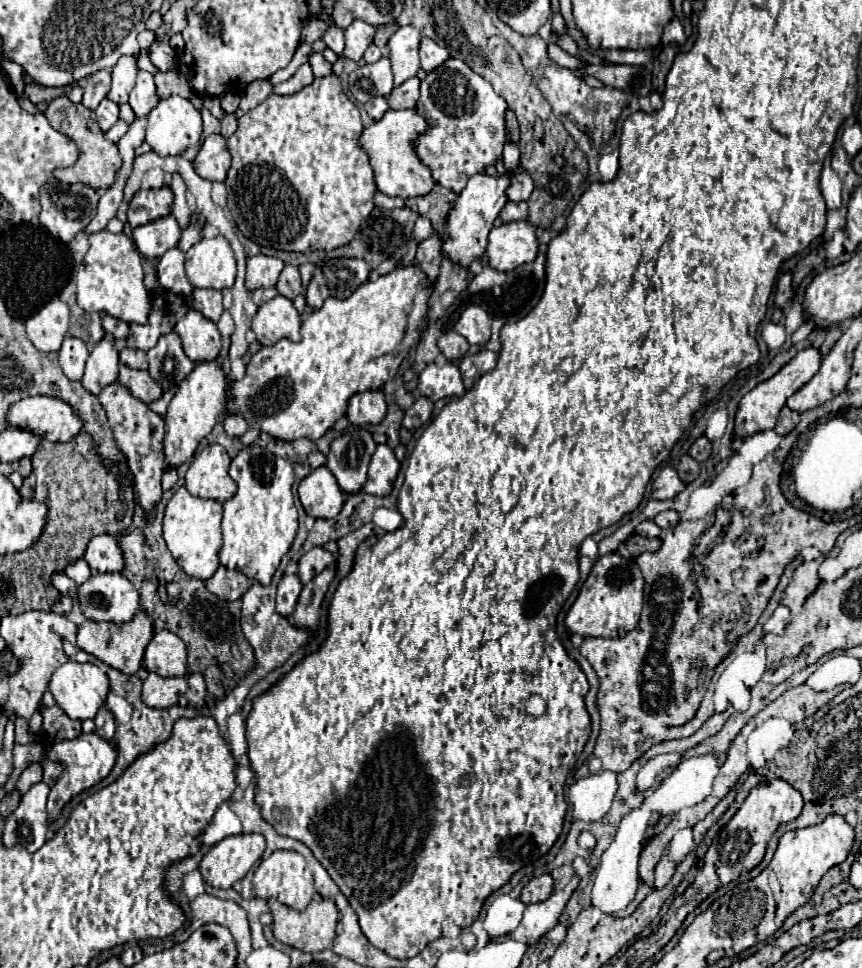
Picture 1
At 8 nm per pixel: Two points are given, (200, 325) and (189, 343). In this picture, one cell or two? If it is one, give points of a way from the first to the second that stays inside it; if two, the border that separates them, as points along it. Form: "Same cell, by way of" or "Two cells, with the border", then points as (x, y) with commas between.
Same cell, by way of (189, 332)

